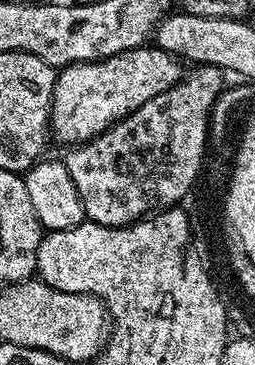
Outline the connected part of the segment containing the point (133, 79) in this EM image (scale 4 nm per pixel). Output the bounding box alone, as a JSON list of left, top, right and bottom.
[50,45,183,145]

